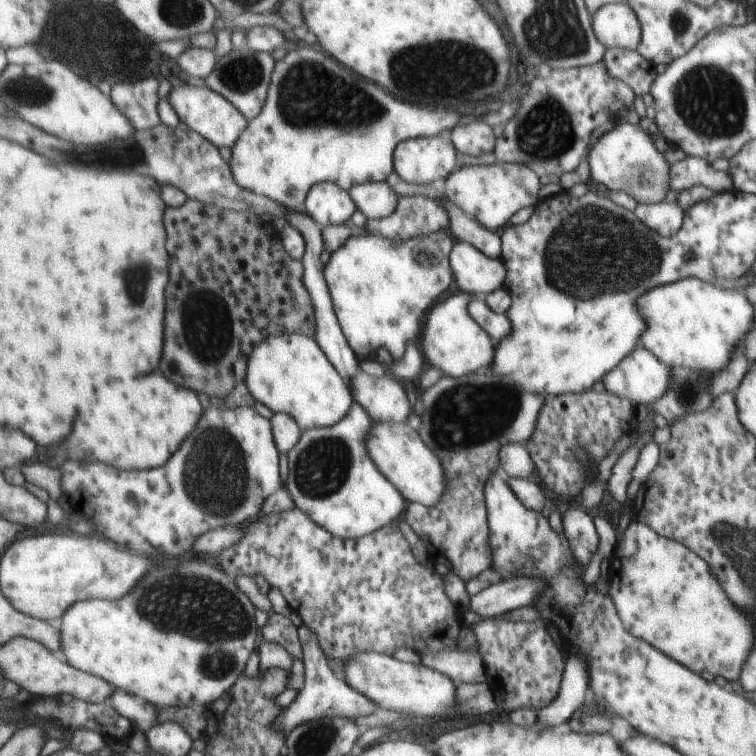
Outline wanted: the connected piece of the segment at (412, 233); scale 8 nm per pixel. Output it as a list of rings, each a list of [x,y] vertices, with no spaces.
[[[426,196],[398,197],[394,214],[380,220],[366,220],[366,230],[390,240],[407,240],[439,231],[448,231],[446,208]]]

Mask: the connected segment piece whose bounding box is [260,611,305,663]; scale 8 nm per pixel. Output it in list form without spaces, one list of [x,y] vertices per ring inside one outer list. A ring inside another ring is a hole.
[[[272,611],[269,622],[261,628],[261,640],[278,644],[285,648],[295,659],[304,663],[305,652],[298,636],[298,622],[286,615]]]

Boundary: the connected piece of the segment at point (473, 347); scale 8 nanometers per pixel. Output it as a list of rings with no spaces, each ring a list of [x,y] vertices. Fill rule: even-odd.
[[[462,292],[456,296],[446,298],[444,302],[438,302],[430,314],[426,316],[426,324],[422,326],[422,352],[428,360],[428,367],[434,367],[436,371],[442,372],[444,377],[460,378],[470,376],[476,372],[488,370],[494,362],[494,346],[498,341],[490,338],[488,330],[478,326],[474,322],[472,314],[468,312],[468,302],[472,299],[486,302],[486,294],[466,294]]]

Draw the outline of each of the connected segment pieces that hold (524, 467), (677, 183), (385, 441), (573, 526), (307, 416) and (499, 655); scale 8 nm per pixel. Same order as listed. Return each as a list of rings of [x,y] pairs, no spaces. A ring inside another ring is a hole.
[[[526,443],[506,444],[498,456],[501,456],[500,471],[508,474],[509,478],[528,480],[534,470],[537,472]]]
[[[686,157],[670,166],[670,191],[681,192],[695,185],[722,192],[733,188],[734,182],[728,171],[716,171],[702,158]]]
[[[376,423],[374,430],[370,430],[370,440],[366,440],[366,452],[409,503],[434,506],[442,502],[442,496],[446,494],[446,466],[442,464],[442,458],[438,458],[438,454],[420,438],[416,427]]]
[[[570,508],[562,516],[562,524],[564,524],[564,534],[570,542],[572,554],[580,560],[582,566],[586,566],[588,560],[598,550],[598,542],[600,542],[596,528],[592,524],[592,518],[580,508]]]
[[[280,334],[274,338],[266,338],[266,342],[260,342],[254,346],[247,359],[246,375],[244,376],[248,392],[256,401],[262,403],[274,413],[290,414],[296,420],[302,432],[313,427],[326,428],[334,426],[348,414],[353,406],[352,394],[348,384],[338,374],[338,370],[330,364],[326,354],[320,350],[318,342],[304,334]]]
[[[498,616],[478,622],[470,628],[476,636],[485,667],[485,683],[496,701],[495,712],[502,718],[508,717],[516,708],[546,708],[558,694],[564,672],[564,656],[560,646],[550,638],[547,627],[536,623],[507,621],[503,616]]]

